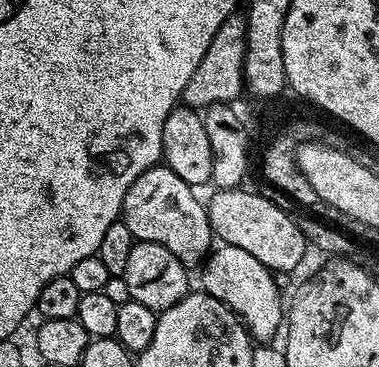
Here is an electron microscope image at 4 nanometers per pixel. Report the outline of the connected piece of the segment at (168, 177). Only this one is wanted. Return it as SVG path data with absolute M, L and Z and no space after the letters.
M158 166L149 168L127 190L125 201L121 207L122 213L133 212L133 220L128 221L129 229L134 241L146 240L147 242L159 242L159 246L167 246L181 262L188 268L200 265L212 249L215 237L210 226L208 209L206 205L195 196L194 187L178 177L170 168Z

